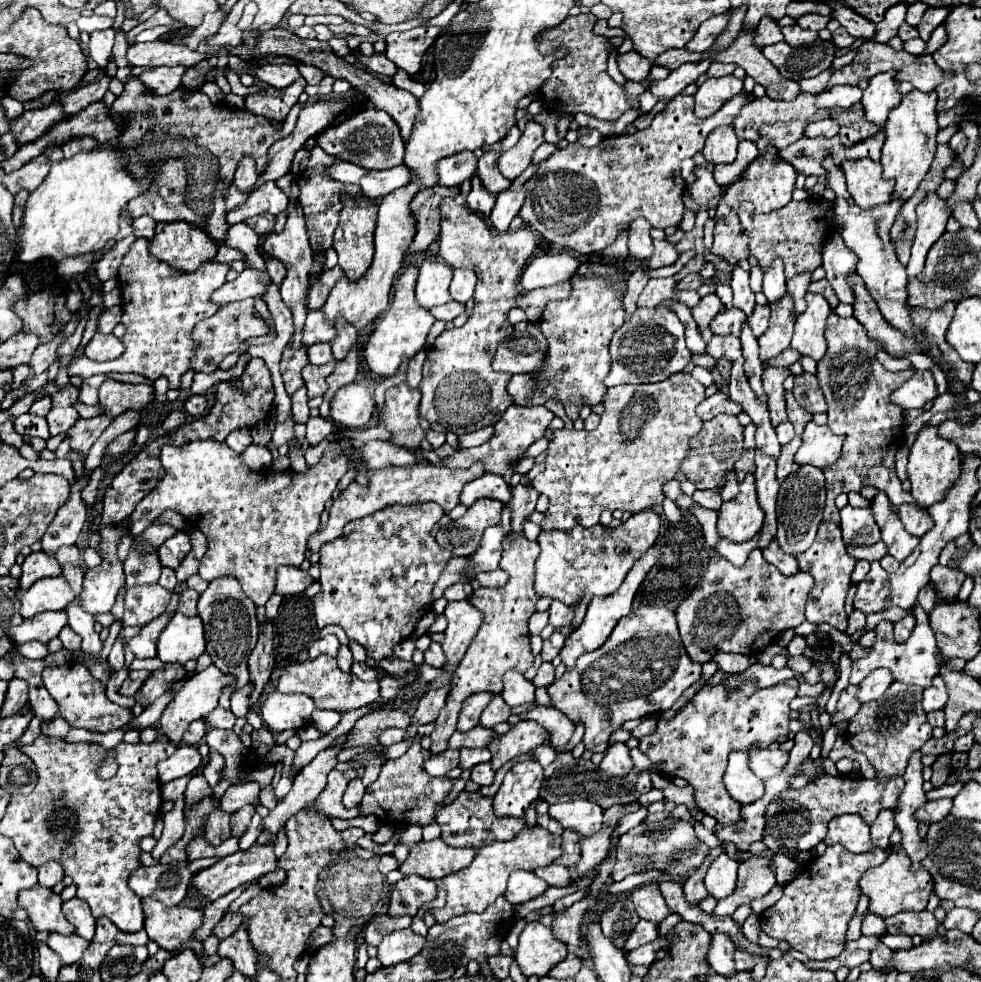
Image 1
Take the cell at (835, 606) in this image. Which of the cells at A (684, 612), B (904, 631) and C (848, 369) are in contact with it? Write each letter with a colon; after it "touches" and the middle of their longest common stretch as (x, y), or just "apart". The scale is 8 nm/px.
A: touches (809, 592)
B: apart
C: touches (831, 521)

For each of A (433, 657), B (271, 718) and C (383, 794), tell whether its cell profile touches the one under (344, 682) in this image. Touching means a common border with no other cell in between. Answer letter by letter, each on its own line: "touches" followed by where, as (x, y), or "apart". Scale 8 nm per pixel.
A: apart
B: touches (298, 693)
C: apart

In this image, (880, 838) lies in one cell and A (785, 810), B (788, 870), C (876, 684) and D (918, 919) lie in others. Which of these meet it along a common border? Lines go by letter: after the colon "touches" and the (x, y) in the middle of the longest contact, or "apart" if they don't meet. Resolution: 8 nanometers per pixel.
A: touches (879, 812)
B: apart
C: apart
D: apart

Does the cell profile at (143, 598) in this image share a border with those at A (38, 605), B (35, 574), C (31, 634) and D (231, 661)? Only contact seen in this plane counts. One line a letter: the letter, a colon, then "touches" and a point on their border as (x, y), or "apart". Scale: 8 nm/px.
A: apart
B: apart
C: apart
D: apart

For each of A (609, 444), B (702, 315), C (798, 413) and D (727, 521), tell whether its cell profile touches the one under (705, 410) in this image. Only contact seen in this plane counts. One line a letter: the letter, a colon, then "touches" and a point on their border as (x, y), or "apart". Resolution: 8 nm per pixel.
A: touches (696, 409)
B: apart
C: apart
D: apart

